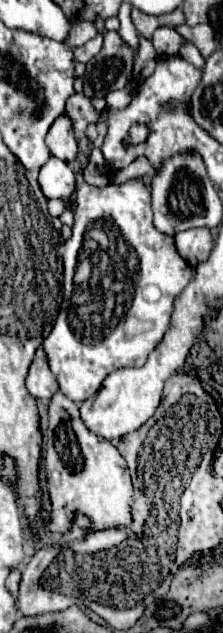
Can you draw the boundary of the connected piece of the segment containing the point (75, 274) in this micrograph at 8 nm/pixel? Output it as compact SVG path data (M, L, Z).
M128 179L120 185L108 183L106 187L94 187L84 181L76 189L72 211L72 235L66 239L62 255L64 299L54 329L44 339L44 349L60 391L82 403L100 389L102 379L114 369L144 365L146 357L170 329L174 301L194 279L196 271L180 257L174 237L154 227L150 191L142 179Z

